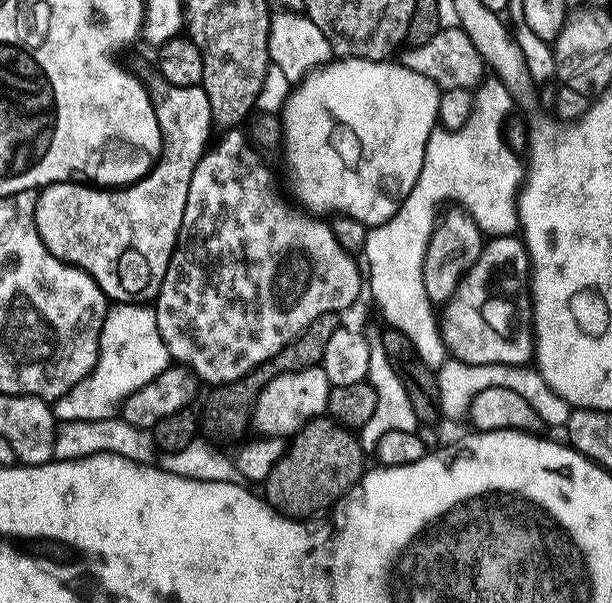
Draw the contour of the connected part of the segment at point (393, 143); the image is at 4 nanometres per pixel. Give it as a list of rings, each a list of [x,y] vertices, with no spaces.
[[[337,58],[329,61],[323,67],[317,67],[309,75],[304,76],[299,83],[295,84],[288,92],[288,99],[284,102],[282,112],[282,126],[284,137],[282,140],[282,152],[284,159],[288,162],[288,167],[292,170],[292,179],[296,182],[296,195],[300,198],[300,203],[305,207],[305,212],[316,217],[328,217],[337,211],[340,215],[349,215],[352,219],[357,219],[360,223],[375,225],[386,223],[394,217],[394,213],[400,208],[410,189],[418,181],[418,173],[424,164],[424,154],[428,139],[432,132],[437,130],[440,117],[440,96],[442,94],[436,82],[430,77],[422,77],[414,73],[410,68],[405,67],[403,62],[381,61],[379,59],[345,59]]]

